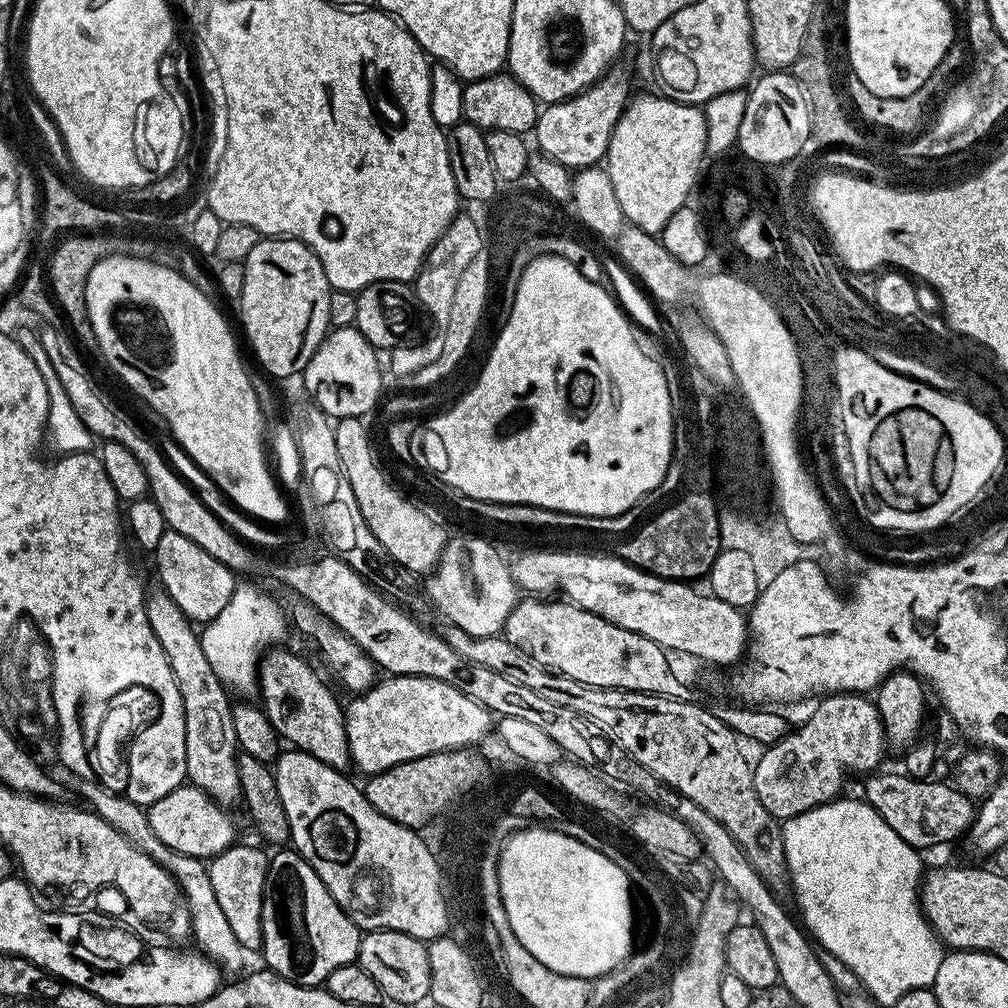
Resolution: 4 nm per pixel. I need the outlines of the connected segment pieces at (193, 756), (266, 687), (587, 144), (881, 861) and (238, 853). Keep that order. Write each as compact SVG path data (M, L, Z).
M156 586L147 593L144 605L146 618L154 630L154 638L162 646L166 654L166 662L170 662L170 670L176 679L178 694L182 694L182 710L186 726L186 770L187 779L195 787L217 802L241 799L240 765L238 763L238 745L232 711L230 709L229 693L224 683L214 674L214 666L206 658L206 650L202 650L200 632L195 628L182 610L166 594L164 589Z
M276 646L267 653L262 667L258 672L258 697L262 705L266 718L270 718L270 726L280 735L281 741L288 740L293 749L310 754L318 758L318 762L326 762L326 766L331 768L347 769L347 764L351 765L354 760L350 751L350 732L344 729L344 712L340 709L340 704L336 701L334 693L328 689L328 684L303 660L300 656L295 656L292 652L287 652L287 647Z
M617 62L590 87L568 100L559 100L539 109L536 117L535 147L541 153L569 170L597 166L607 157L610 134L618 126L618 118L633 95L632 80L623 62Z
M844 799L831 800L828 804L783 821L790 892L793 897L796 895L796 904L800 907L799 919L811 939L844 962L857 975L863 991L868 991L867 995L876 1004L894 1006L898 998L919 988L935 985L938 966L942 966L946 948L920 910L921 857L916 854L904 856L904 852L909 851L908 844L865 799Z
M233 843L231 848L221 852L219 856L211 857L207 865L210 883L214 888L214 895L234 930L244 950L259 949L262 930L262 898L264 897L264 883L268 873L269 853L264 853L260 848L251 848L248 844Z

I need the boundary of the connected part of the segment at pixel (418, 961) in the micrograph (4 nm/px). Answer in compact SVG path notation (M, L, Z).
M364 932L360 938L360 955L358 963L370 978L380 987L381 997L393 1000L396 1004L420 1004L429 999L430 990L430 960L428 958L428 944L423 940L414 938L410 934L401 932Z

